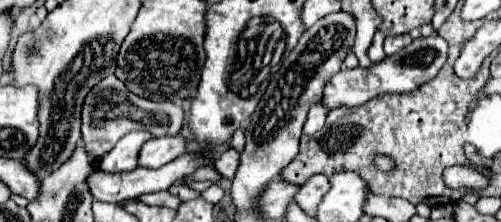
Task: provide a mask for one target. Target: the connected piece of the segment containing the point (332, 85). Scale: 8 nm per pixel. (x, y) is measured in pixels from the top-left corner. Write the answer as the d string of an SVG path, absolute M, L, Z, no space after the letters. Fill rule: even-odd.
M432 34L428 38L420 36L410 46L398 50L392 56L386 56L384 60L372 64L370 68L360 68L358 58L353 52L350 52L344 60L347 68L342 68L338 74L334 74L330 78L330 82L326 84L322 104L328 110L334 110L334 108L340 108L340 106L366 104L368 100L372 100L374 96L380 96L380 94L412 92L412 90L416 90L418 86L422 86L424 82L432 80L438 74L438 70L446 62L446 56L448 56L448 46L444 44L444 40L438 34L436 36ZM357 66L358 68L355 68Z

